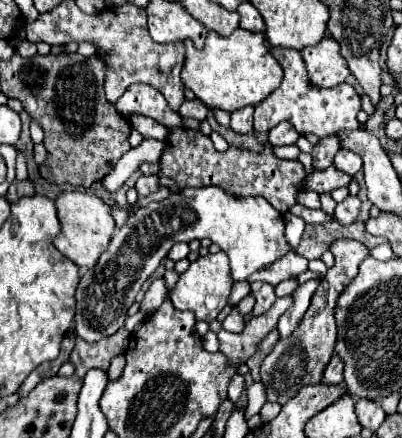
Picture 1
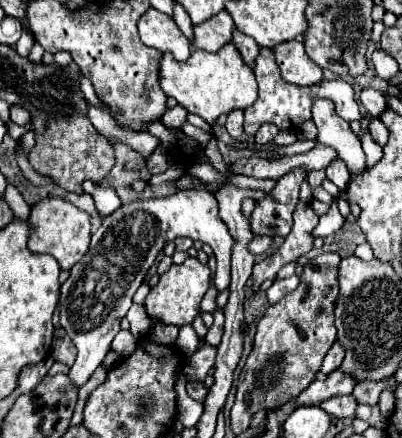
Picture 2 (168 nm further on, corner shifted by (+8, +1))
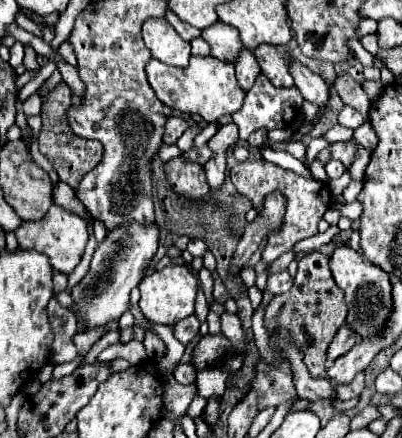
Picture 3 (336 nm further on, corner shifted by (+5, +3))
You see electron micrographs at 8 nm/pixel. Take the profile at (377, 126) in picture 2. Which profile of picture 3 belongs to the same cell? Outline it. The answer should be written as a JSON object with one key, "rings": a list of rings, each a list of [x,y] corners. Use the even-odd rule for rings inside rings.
{"rings":[[[365,122],[363,126],[359,126],[359,128],[353,130],[353,142],[359,144],[359,146],[363,146],[365,150],[373,150],[375,148],[377,136],[375,136],[373,128],[369,126],[369,122]]]}

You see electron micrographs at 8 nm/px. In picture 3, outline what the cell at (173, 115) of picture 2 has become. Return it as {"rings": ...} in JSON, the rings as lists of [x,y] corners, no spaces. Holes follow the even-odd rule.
{"rings":[[[170,116],[167,118],[167,124],[165,124],[165,136],[163,136],[163,142],[165,144],[175,144],[179,140],[179,136],[187,130],[189,127],[195,127],[198,123],[192,118],[183,120],[181,117]]]}

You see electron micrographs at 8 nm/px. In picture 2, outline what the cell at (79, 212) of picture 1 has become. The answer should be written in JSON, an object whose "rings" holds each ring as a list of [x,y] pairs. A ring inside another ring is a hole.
{"rings":[[[44,198],[32,206],[30,220],[36,226],[36,232],[28,240],[28,248],[32,252],[46,252],[54,256],[62,270],[70,270],[88,252],[92,236],[92,224],[90,224],[92,218],[90,214],[78,210],[72,202],[64,198]]]}

